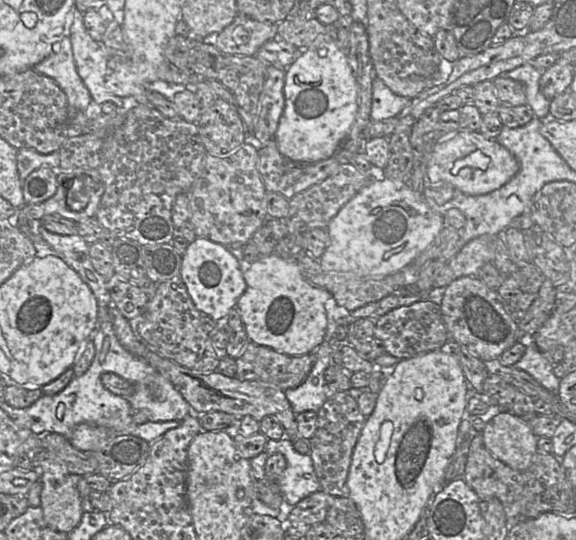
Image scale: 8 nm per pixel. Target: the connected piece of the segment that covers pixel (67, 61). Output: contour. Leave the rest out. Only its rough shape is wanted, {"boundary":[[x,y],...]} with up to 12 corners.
{"boundary":[[69,37],[34,70],[65,93],[70,112],[91,95],[77,72]]}

